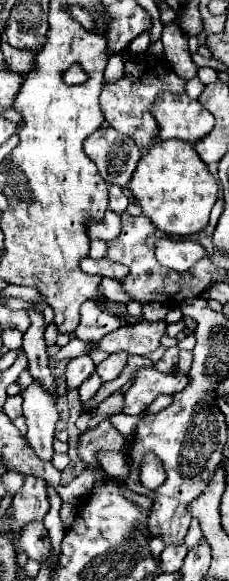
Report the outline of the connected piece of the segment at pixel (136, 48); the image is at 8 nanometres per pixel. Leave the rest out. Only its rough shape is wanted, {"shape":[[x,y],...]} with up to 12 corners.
{"shape":[[145,30],[131,42],[133,54],[147,52],[151,30]]}

